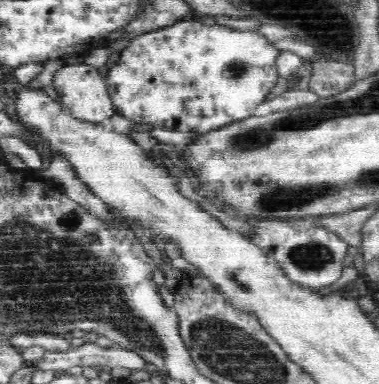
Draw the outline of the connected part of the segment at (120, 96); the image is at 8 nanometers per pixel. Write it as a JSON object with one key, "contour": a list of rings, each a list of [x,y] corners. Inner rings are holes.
{"contour":[[[183,19],[169,27],[155,29],[131,38],[126,48],[121,51],[117,64],[107,72],[105,77],[107,92],[110,93],[111,102],[113,102],[116,111],[119,111],[125,118],[143,125],[152,123],[155,126],[167,126],[167,128],[181,130],[181,132],[189,132],[191,136],[197,137],[197,135],[206,134],[207,132],[234,124],[237,120],[247,119],[249,116],[254,115],[257,106],[266,101],[265,97],[277,83],[279,75],[276,64],[279,53],[281,51],[277,47],[274,47],[265,36],[256,31],[239,31],[217,24],[207,26],[199,22],[199,20]]]}

